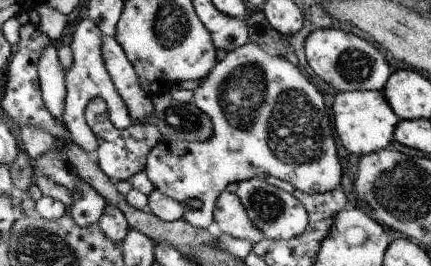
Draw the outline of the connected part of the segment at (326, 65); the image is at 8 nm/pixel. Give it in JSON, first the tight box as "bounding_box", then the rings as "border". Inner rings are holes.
{"bounding_box":[305,30,391,93],"border":[[[317,30],[305,42],[305,56],[313,72],[331,84],[338,93],[345,91],[382,91],[387,79],[391,76],[391,68],[381,52],[357,38],[351,32],[343,30]]]}

